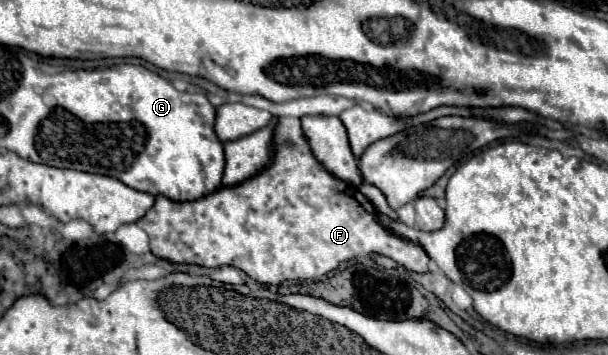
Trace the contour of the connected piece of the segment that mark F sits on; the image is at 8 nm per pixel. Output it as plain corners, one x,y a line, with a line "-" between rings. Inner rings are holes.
278,117
274,127
272,163
252,179
236,187
222,187
216,193
196,201
176,203
160,195
156,197
154,207
148,209
146,215
136,221
136,225
146,229
150,235
150,251
158,257
170,259
174,263
196,263
204,267
232,265
242,269
258,283
270,285
296,279
318,279
336,269
338,263
368,253
382,253
392,257
396,263
414,273
426,273
430,263
430,257
422,245
390,233
380,223
376,207
352,183
342,181
326,171
326,167
314,157
302,133
300,119
296,117

